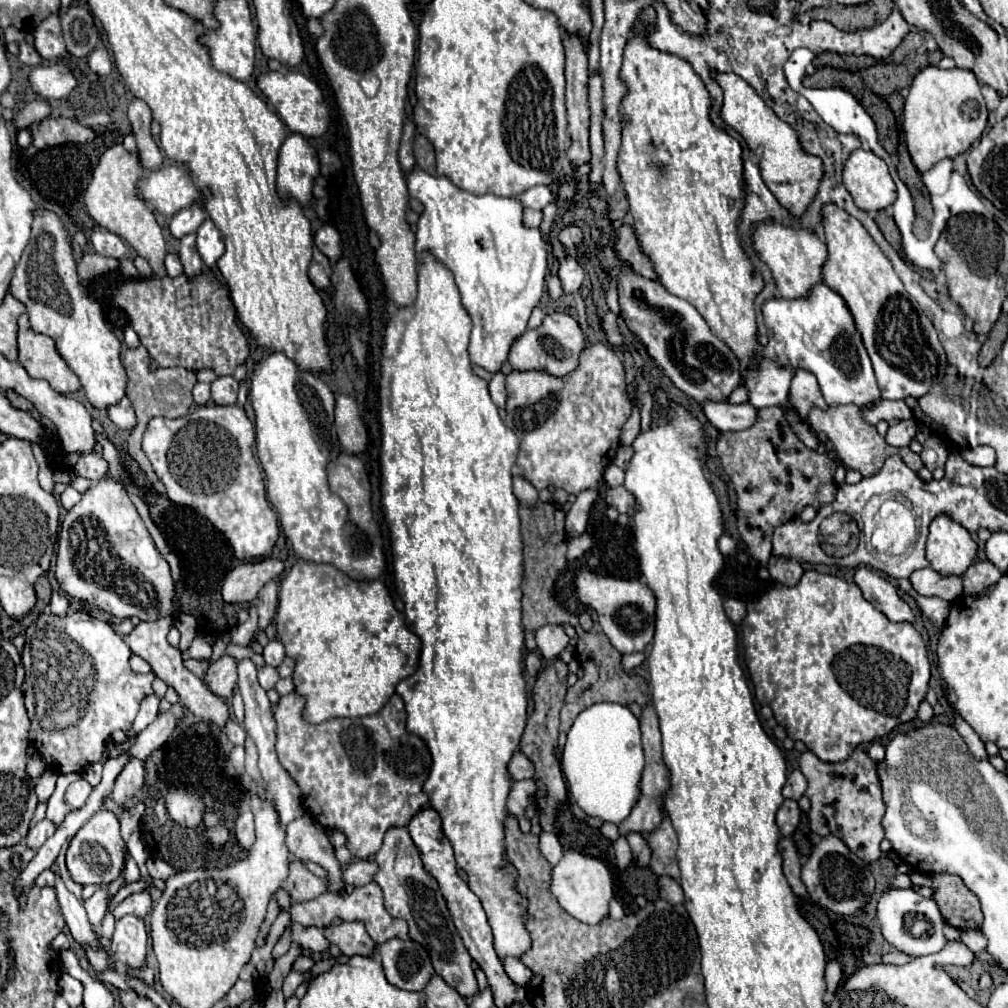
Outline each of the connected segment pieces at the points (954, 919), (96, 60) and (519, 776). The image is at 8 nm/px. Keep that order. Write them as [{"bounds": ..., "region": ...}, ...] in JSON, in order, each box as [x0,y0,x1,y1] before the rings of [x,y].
[{"bounds":[911,874,983,930],"region":[[[911,874],[913,884],[935,888],[935,902],[943,918],[957,930],[977,930],[983,924],[983,912],[979,900],[959,876],[951,874]]]},{"bounds":[87,48,113,76],"region":[[[95,48],[89,56],[87,56],[87,62],[89,62],[89,68],[99,74],[99,76],[107,76],[113,68],[111,64],[111,56],[105,48]]]},{"bounds":[507,752,535,780],"region":[[[521,752],[513,754],[507,770],[509,770],[509,776],[513,780],[527,780],[527,778],[533,778],[533,774],[535,774],[535,768],[533,768],[531,760],[527,756],[523,756]]]}]

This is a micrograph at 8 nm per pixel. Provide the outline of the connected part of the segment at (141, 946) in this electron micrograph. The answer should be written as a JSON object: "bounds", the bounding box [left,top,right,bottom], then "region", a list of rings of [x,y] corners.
{"bounds":[111,916,147,968],"region":[[[125,916],[115,924],[111,938],[111,954],[127,968],[143,968],[147,956],[145,922],[135,916]]]}

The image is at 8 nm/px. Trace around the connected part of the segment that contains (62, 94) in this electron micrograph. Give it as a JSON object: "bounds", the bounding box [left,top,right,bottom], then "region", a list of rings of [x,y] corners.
{"bounds":[29,64,77,100],"region":[[[47,64],[31,70],[29,84],[39,98],[63,100],[77,86],[77,80],[65,64]]]}

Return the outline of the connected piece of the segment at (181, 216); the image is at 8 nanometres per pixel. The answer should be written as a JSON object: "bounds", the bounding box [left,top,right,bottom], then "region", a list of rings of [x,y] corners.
{"bounds":[169,204,205,238],"region":[[[193,204],[189,208],[183,208],[181,212],[177,212],[169,224],[169,230],[175,238],[183,238],[189,232],[195,232],[205,220],[205,212],[199,204]]]}

